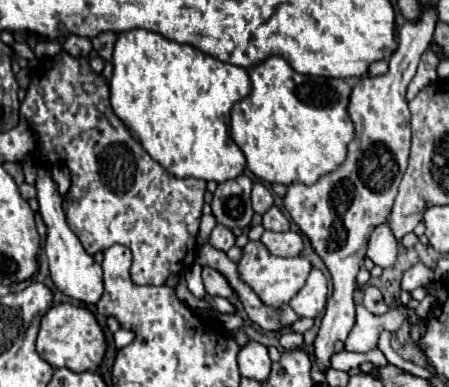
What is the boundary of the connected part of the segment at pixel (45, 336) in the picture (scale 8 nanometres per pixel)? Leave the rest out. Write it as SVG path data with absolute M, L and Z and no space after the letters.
M59 303L47 311L41 321L39 337L37 337L39 355L49 361L55 369L67 367L73 371L93 371L105 357L107 339L97 321L97 317L87 307L75 307L71 303Z

